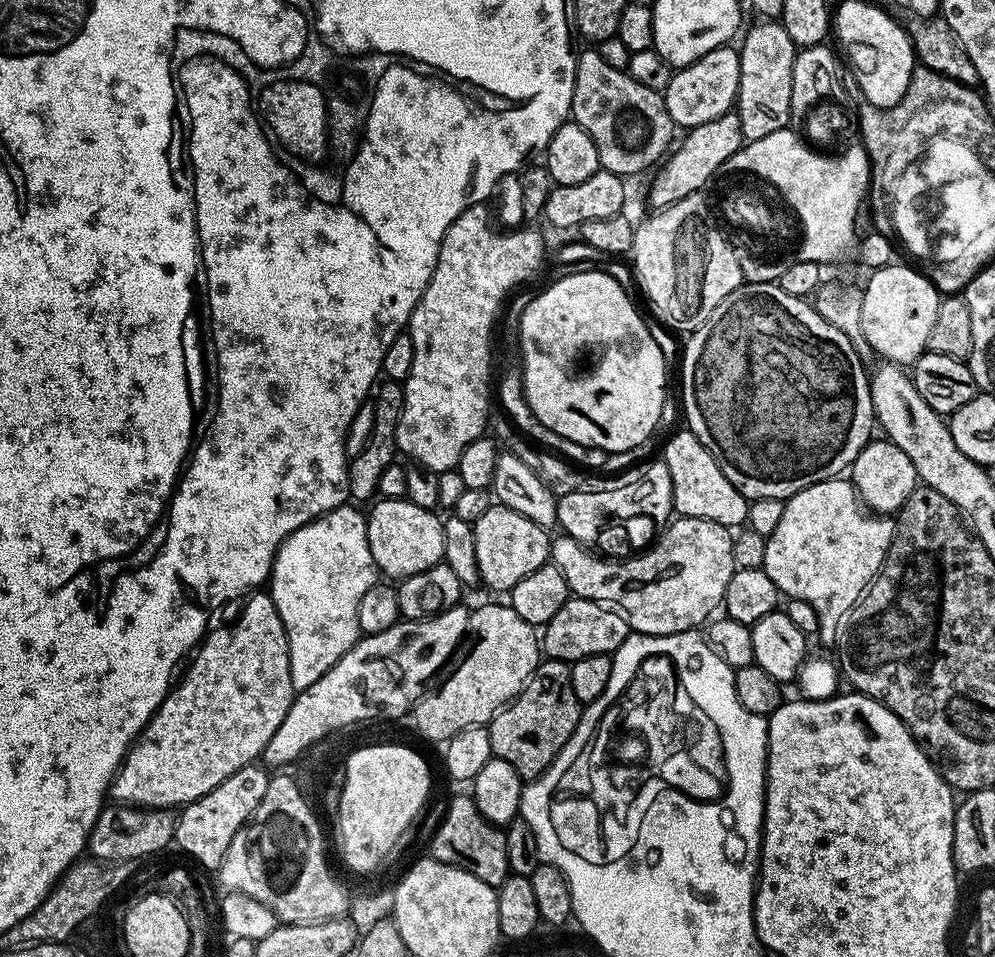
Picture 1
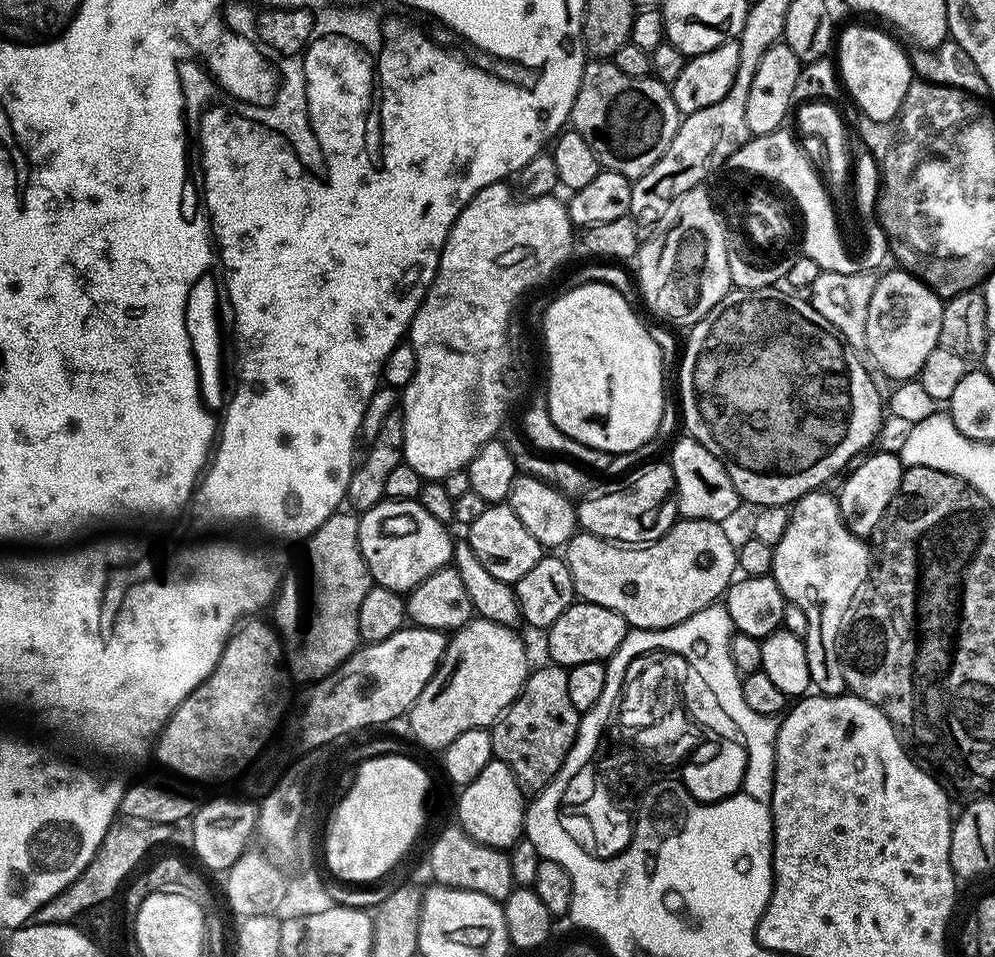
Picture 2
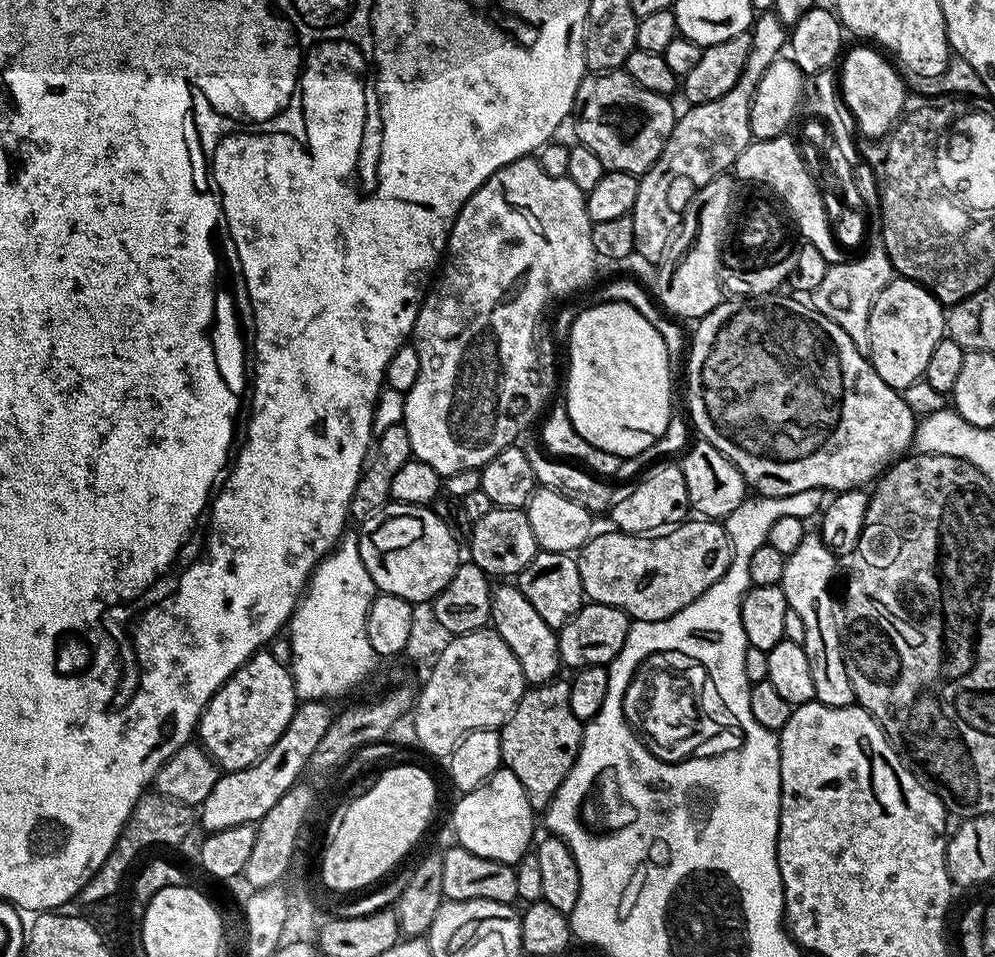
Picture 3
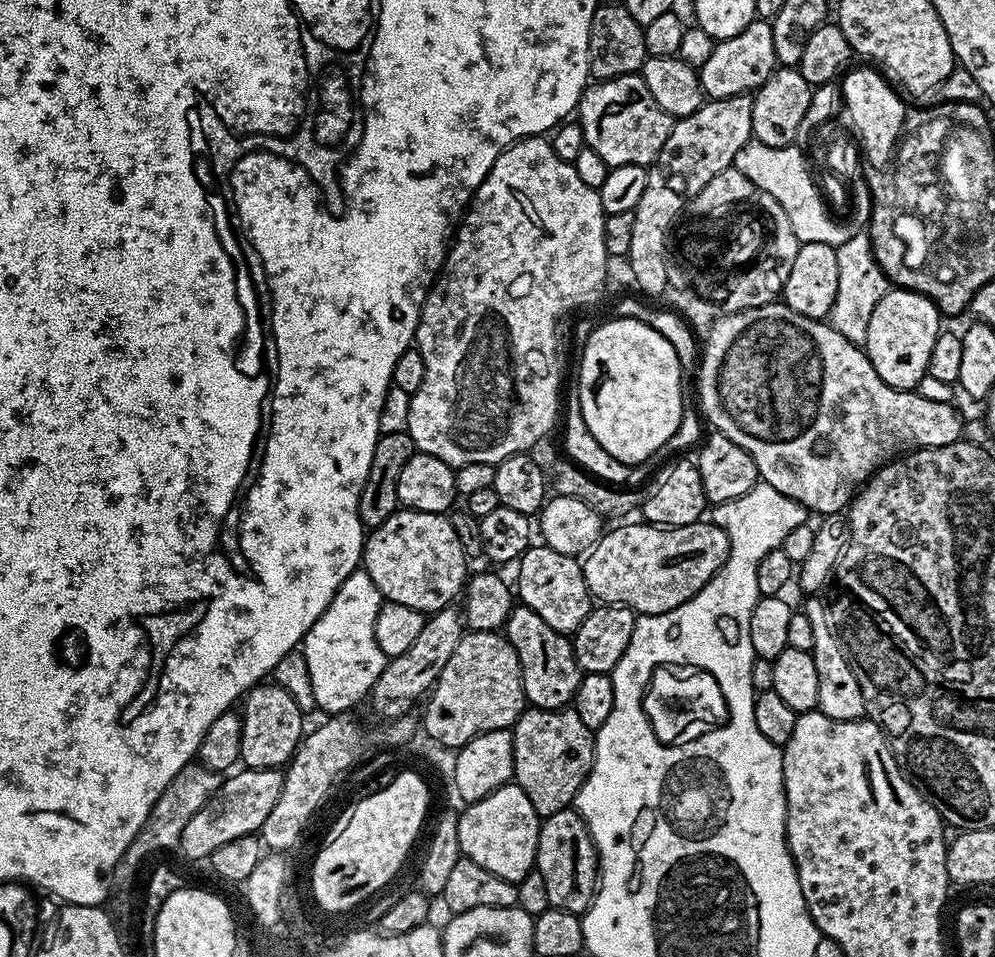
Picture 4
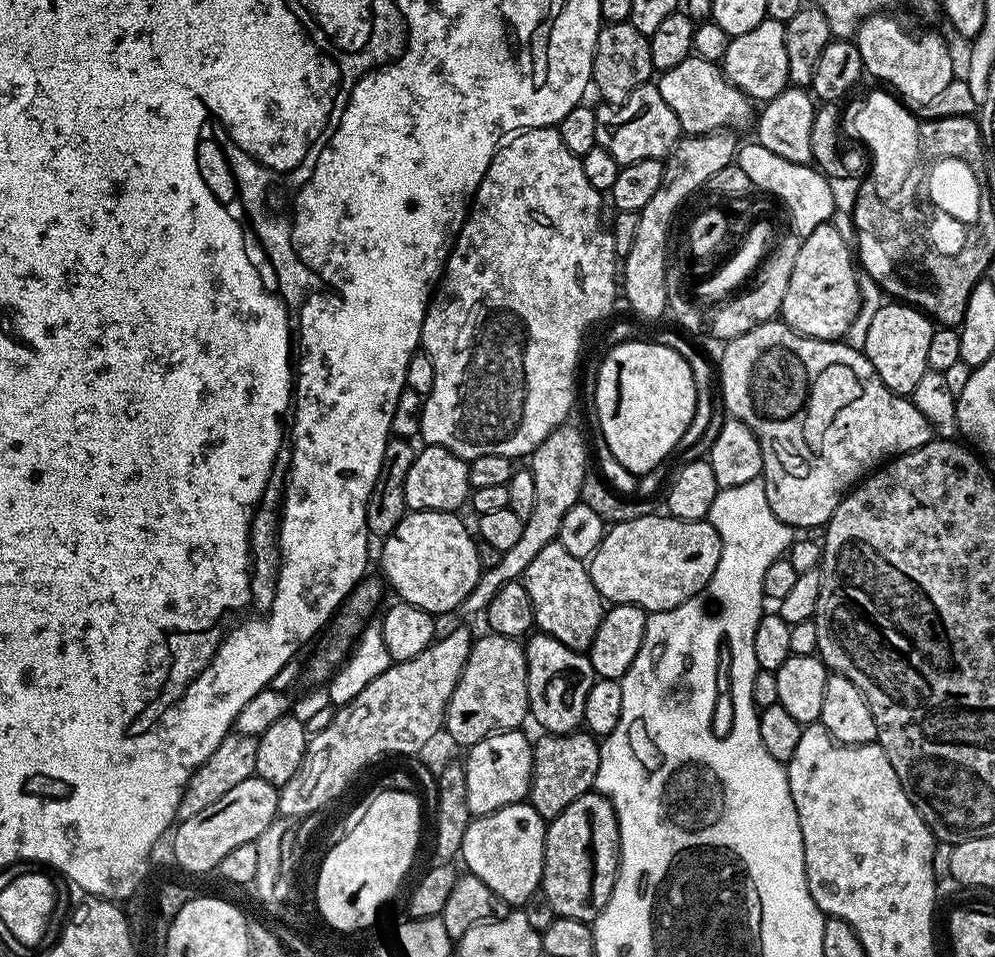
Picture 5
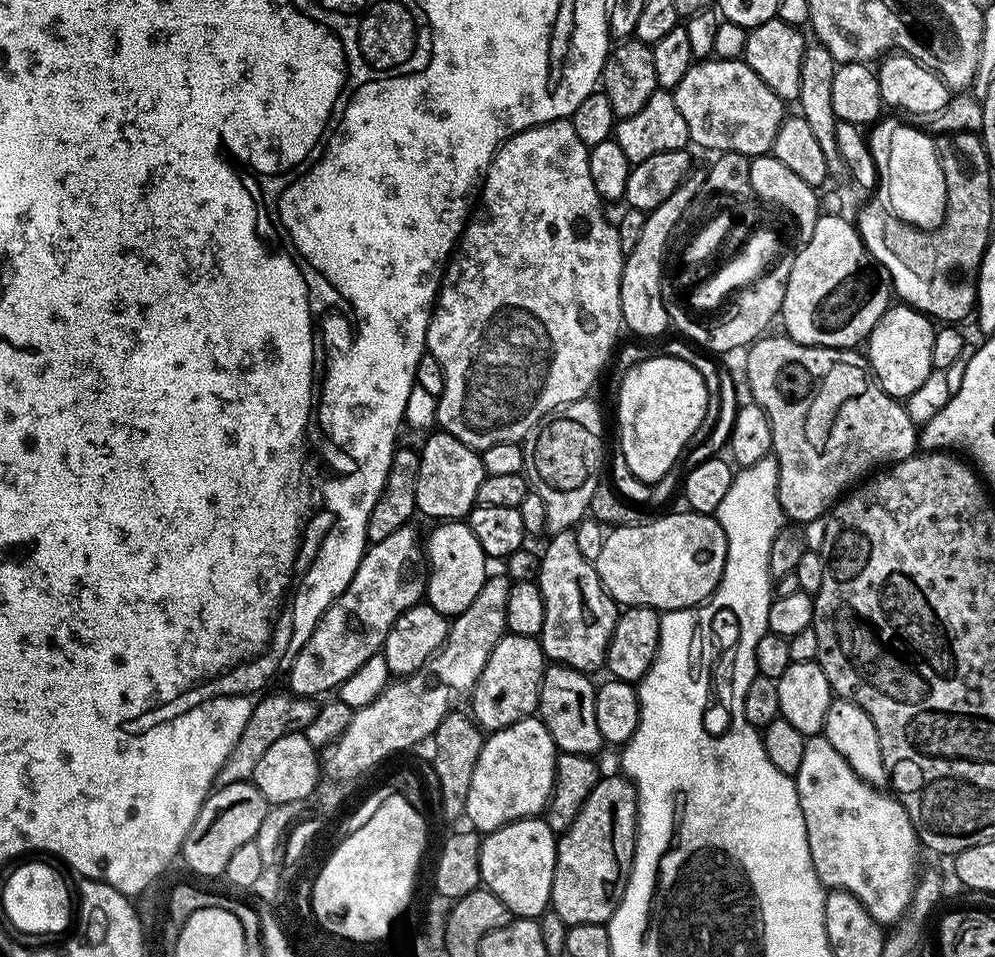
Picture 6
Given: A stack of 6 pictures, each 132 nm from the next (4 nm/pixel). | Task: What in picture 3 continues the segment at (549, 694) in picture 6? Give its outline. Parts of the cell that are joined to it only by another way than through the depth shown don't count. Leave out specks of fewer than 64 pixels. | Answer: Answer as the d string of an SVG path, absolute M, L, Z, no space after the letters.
M504 582L501 584L504 585L501 588L499 585L492 593L491 627L500 635L502 642L506 642L506 646L510 646L510 650L514 650L514 658L518 658L518 666L522 666L522 674L529 685L549 684L551 680L557 679L562 671L557 629L546 626L546 622L542 622L538 610L534 610L534 606L530 606L530 602L526 602L526 594L522 594L515 583Z

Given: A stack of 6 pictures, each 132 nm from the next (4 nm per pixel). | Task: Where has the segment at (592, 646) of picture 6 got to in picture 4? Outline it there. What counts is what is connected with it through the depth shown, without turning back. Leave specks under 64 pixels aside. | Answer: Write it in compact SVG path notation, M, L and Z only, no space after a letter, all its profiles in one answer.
M529 546L518 561L520 573L514 579L514 588L518 593L519 603L534 610L534 614L538 614L538 618L542 618L542 622L546 622L546 626L550 626L555 632L574 634L594 607L594 597L586 586L581 561L547 546L536 547Z

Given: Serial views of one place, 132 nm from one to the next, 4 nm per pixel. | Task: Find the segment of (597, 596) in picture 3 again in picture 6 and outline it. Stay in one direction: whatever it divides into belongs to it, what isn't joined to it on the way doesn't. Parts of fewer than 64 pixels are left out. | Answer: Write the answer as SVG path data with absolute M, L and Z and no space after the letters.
M683 510L669 516L649 518L642 526L622 526L605 535L596 559L596 573L608 595L620 606L655 608L661 613L697 607L711 597L726 566L728 539L715 515Z

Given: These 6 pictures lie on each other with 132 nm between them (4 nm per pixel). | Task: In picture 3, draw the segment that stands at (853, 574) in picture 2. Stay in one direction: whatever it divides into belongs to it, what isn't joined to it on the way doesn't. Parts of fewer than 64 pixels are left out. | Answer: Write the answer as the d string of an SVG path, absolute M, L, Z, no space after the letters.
M805 535L802 546L785 559L785 572L779 582L784 589L789 609L802 618L806 626L803 645L810 658L810 674L814 678L815 703L835 708L853 707L856 695L846 674L842 628L838 623L838 604L832 601L832 579L836 576L838 557L822 543L819 535Z

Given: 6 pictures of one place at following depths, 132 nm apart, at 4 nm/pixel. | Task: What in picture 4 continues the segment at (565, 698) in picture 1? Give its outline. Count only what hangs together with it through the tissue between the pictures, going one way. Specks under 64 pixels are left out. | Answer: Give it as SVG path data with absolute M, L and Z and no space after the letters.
M525 707L516 723L512 725L512 745L514 746L514 782L530 798L530 806L540 817L558 814L558 810L573 807L578 790L587 783L592 764L596 761L596 737L593 729L582 723L575 707L534 708Z

